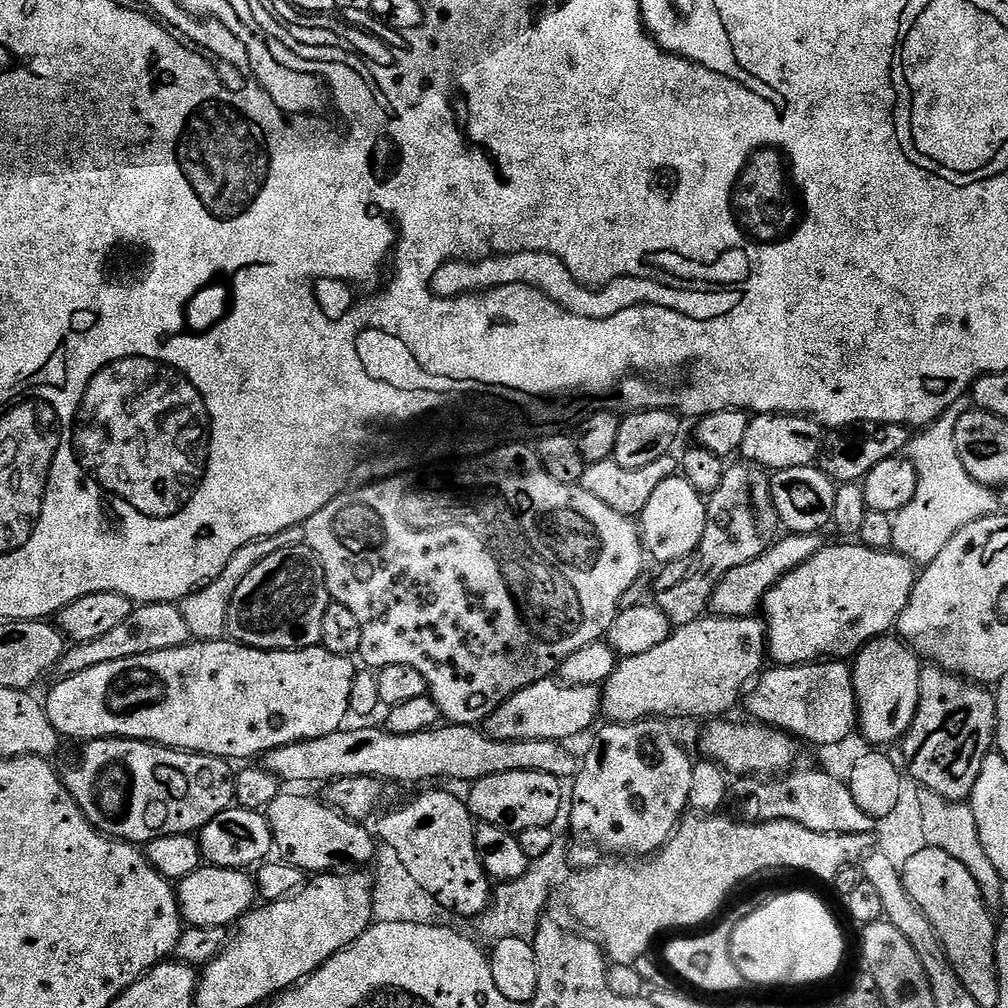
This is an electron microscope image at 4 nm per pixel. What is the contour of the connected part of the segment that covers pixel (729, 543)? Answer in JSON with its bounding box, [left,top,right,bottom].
[654,463,781,628]

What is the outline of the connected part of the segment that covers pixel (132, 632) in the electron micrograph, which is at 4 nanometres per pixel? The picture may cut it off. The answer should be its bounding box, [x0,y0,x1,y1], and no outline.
[58,604,191,677]

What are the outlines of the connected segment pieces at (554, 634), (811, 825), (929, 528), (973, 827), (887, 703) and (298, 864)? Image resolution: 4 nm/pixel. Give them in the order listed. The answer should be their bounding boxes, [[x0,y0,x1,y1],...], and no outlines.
[[302,442,646,725],[752,767,878,834],[892,397,1001,565],[916,789,1006,906],[851,634,921,746],[266,790,377,874]]

